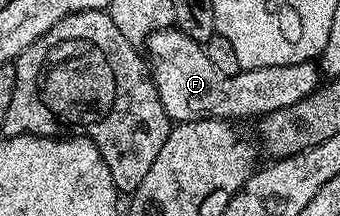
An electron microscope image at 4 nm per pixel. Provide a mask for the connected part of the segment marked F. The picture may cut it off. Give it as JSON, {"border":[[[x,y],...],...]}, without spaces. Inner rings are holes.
{"border":[[[177,27],[161,29],[146,38],[144,53],[160,103],[174,123],[199,121],[205,117],[261,119],[272,111],[300,103],[300,99],[313,93],[320,85],[320,69],[314,61],[284,67],[239,69],[236,75],[224,75],[224,71],[216,71],[216,67],[212,67],[205,48],[199,42],[188,39],[188,35],[181,33]]]}

